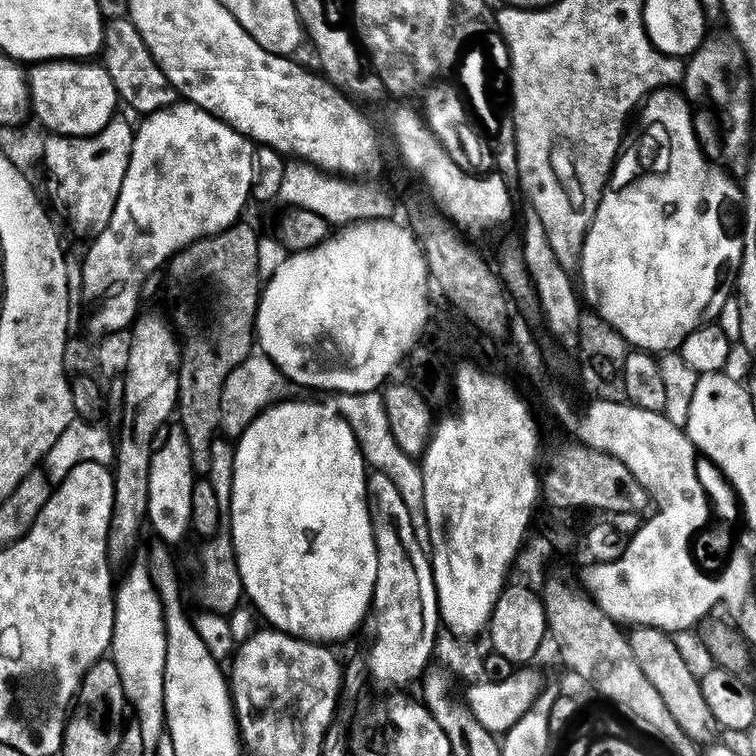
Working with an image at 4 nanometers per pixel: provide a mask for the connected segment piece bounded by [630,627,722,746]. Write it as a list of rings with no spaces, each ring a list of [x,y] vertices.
[[[637,627],[636,633],[631,633],[630,639],[634,658],[638,658],[638,666],[642,666],[642,674],[650,678],[650,686],[662,694],[662,702],[666,702],[670,715],[678,726],[697,746],[712,746],[717,743],[721,735],[720,723],[710,714],[710,706],[706,706],[706,700],[702,698],[700,682],[697,673],[692,673],[690,665],[684,661],[680,648],[675,644],[673,637],[664,632],[661,628]]]

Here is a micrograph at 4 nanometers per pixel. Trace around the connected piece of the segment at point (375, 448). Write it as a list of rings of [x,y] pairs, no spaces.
[[[367,392],[357,396],[341,395],[340,400],[334,405],[335,411],[341,420],[345,420],[352,427],[352,433],[360,444],[360,453],[365,461],[375,471],[390,478],[390,482],[398,488],[398,494],[402,494],[402,502],[406,504],[406,510],[412,515],[414,524],[414,538],[418,538],[418,546],[425,550],[431,549],[432,539],[424,513],[424,473],[421,465],[399,448],[391,433],[390,418],[387,417],[385,397],[380,392]]]

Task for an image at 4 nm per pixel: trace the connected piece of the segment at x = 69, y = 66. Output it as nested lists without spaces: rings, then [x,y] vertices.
[[[41,62],[31,69],[30,87],[35,119],[49,133],[58,136],[96,136],[106,130],[111,120],[117,119],[116,107],[122,104],[114,78],[96,62]]]

